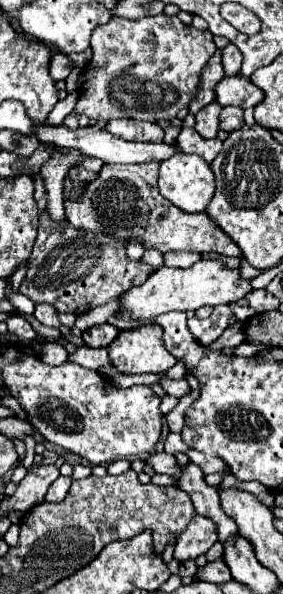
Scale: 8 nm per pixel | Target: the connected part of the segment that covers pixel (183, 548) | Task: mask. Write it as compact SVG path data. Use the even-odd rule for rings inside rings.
M195 515L187 529L179 535L175 543L175 559L185 561L185 559L197 559L199 555L205 555L207 549L217 541L215 533L215 523L207 517Z

